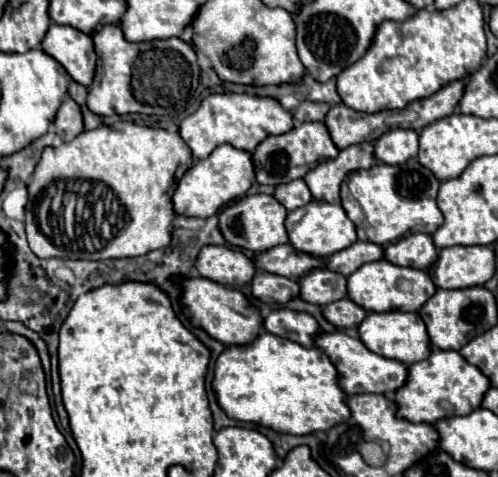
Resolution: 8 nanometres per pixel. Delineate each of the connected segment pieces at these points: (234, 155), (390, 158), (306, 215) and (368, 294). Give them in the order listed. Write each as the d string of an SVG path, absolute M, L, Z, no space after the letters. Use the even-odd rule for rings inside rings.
M219 145L217 149L213 149L213 153L207 159L195 161L179 179L171 197L173 211L175 215L181 217L207 219L215 215L223 205L245 195L245 191L251 187L253 181L255 181L255 171L253 171L251 153L239 151L231 145Z
M391 129L373 143L375 159L387 165L401 165L417 153L417 133L413 129Z
M311 201L309 205L303 205L301 209L289 211L287 219L285 219L285 229L287 229L289 243L297 251L319 257L319 259L325 259L341 249L347 249L349 245L353 245L357 241L355 225L345 215L345 209L341 209L341 203Z
M385 259L365 263L347 277L347 297L365 311L419 311L421 305L435 293L431 277L413 267L399 267Z

